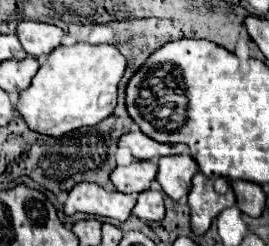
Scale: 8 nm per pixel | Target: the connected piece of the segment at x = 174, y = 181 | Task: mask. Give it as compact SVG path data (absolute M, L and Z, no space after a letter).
M181 154L159 158L157 164L159 164L157 182L161 184L163 192L173 200L185 198L191 190L191 178L197 172L195 160L191 160L189 154Z

